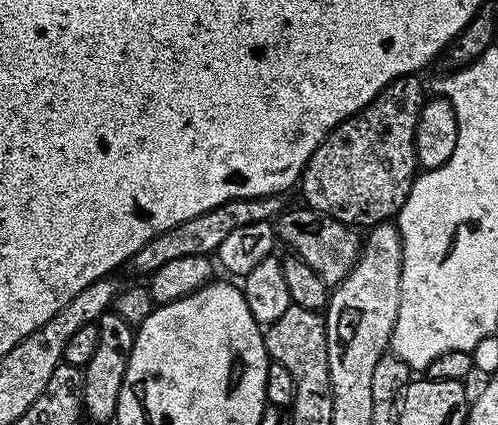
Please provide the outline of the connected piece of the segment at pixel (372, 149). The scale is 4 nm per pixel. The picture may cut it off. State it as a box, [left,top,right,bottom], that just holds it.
[299,76,423,228]

